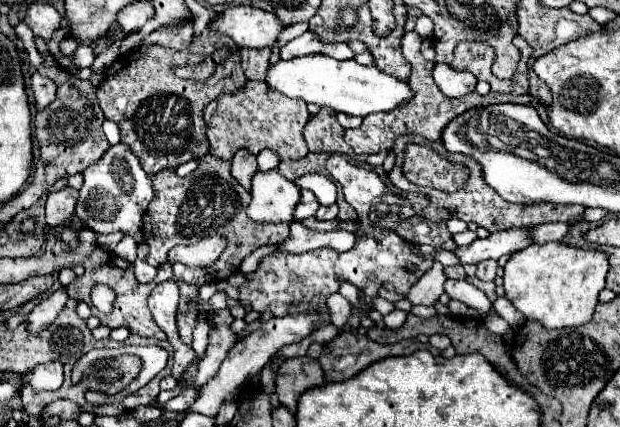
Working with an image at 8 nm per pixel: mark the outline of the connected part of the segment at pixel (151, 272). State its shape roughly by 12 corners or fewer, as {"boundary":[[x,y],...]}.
{"boundary":[[137,258],[133,262],[139,282],[151,282],[157,268]]}

